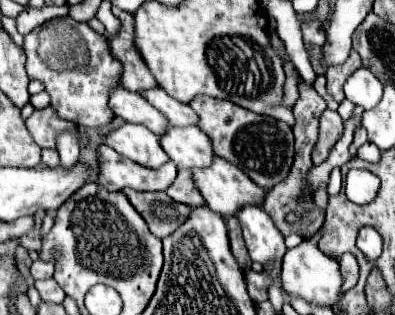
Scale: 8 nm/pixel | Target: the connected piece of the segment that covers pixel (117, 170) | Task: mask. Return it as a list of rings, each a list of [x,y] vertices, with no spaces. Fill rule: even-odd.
[[[98,145],[98,185],[108,191],[122,191],[126,187],[136,191],[166,191],[176,177],[176,165],[168,161],[160,169],[148,169],[120,157],[114,149]]]

